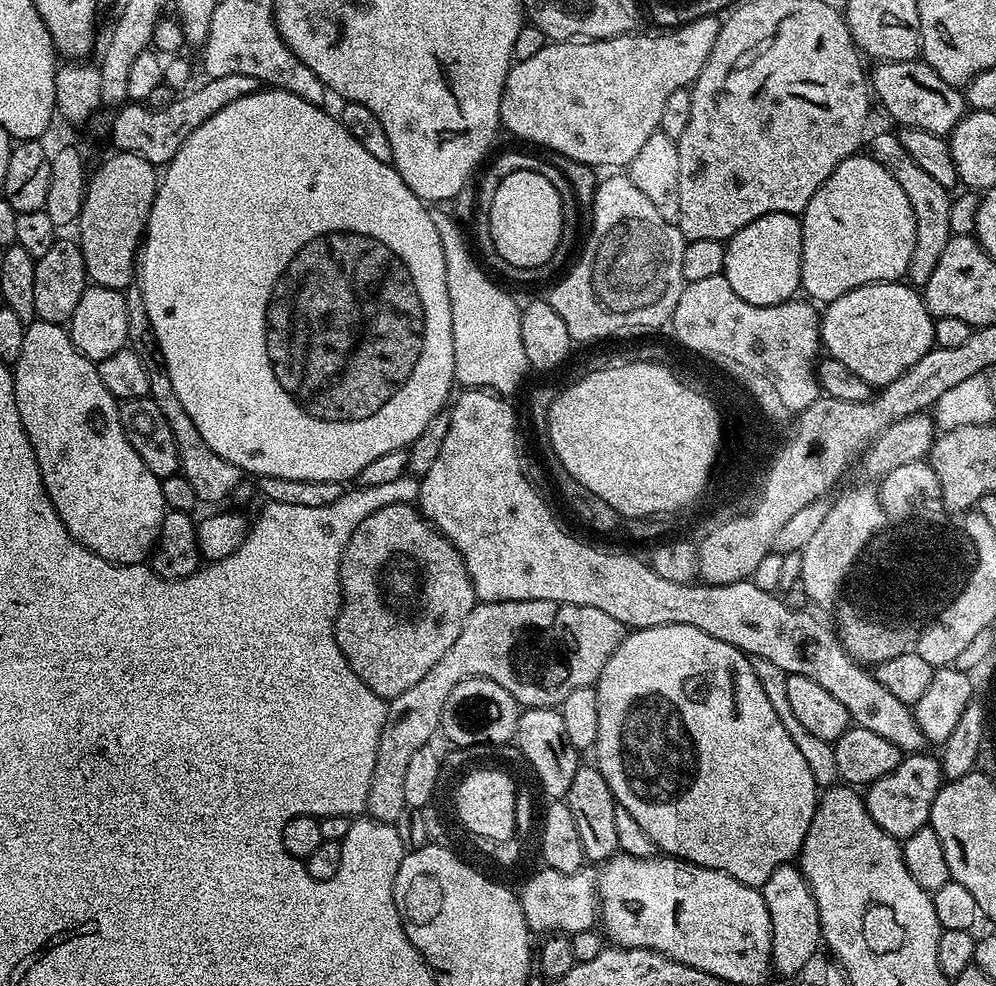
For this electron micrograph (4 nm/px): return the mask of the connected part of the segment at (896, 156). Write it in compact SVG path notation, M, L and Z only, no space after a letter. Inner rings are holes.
M895 131L874 132L866 144L867 155L890 170L894 182L898 182L898 186L902 186L902 191L906 193L906 198L910 198L910 210L914 210L914 254L910 254L906 280L909 285L922 286L930 282L930 274L934 274L934 266L938 266L938 258L942 258L942 250L946 250L946 242L950 242L953 236L950 230L952 196L949 189L938 186L938 182L934 182L934 178L930 178L930 174L926 174L926 170L922 170L922 166L918 166L910 154L906 154Z

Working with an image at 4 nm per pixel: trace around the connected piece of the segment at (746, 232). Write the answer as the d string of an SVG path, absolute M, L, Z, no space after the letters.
M775 212L766 214L750 226L742 226L724 244L726 282L738 298L754 306L774 306L793 299L801 291L802 226L800 216Z

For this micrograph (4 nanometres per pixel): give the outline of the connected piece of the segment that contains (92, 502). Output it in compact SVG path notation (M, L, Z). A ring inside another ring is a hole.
M35 319L25 327L24 337L22 338L22 354L18 354L16 363L12 368L12 393L18 402L18 414L22 418L22 426L30 438L36 461L40 467L44 493L50 498L58 518L62 518L66 530L79 544L86 546L94 554L106 558L111 564L145 563L151 557L152 549L156 547L156 539L160 537L160 527L164 521L166 505L164 503L163 486L157 476L150 474L150 470L146 470L146 462L142 462L142 458L138 458L138 450L134 450L134 446L130 446L130 442L122 430L120 404L110 394L110 390L106 390L106 386L102 386L102 378L98 378L96 364L83 356L74 346L72 337L69 336L67 327L64 324L51 324L50 322Z

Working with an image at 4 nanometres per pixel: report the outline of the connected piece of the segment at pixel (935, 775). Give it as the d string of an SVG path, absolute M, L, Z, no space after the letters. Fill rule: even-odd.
M905 755L900 764L890 770L890 774L867 785L863 793L864 805L870 810L870 818L874 818L876 825L886 830L886 834L895 836L901 842L914 834L914 830L922 830L931 821L934 798L942 783L939 759L935 755L924 755Z

